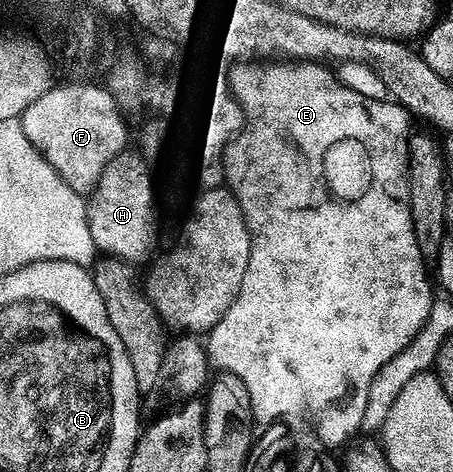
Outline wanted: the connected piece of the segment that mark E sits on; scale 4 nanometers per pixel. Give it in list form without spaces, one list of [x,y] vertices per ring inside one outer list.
[[[268,61],[265,67],[260,67],[256,72],[244,71],[237,77],[236,83],[234,79],[234,89],[241,100],[249,99],[250,102],[256,103],[256,107],[260,110],[260,124],[256,127],[256,136],[252,139],[252,144],[248,147],[248,160],[244,163],[244,176],[240,179],[240,191],[238,195],[241,200],[241,206],[245,209],[245,218],[249,223],[249,230],[253,236],[252,256],[250,257],[250,265],[246,277],[242,281],[242,289],[238,293],[238,297],[230,305],[230,309],[226,309],[226,313],[221,317],[218,325],[212,327],[212,330],[206,335],[206,350],[208,353],[208,362],[213,368],[219,369],[221,372],[229,375],[237,375],[242,381],[242,385],[248,391],[249,401],[251,403],[253,416],[257,420],[260,419],[264,423],[272,423],[275,419],[288,419],[291,415],[297,415],[300,419],[312,419],[312,423],[316,426],[316,431],[320,434],[320,439],[328,447],[343,448],[345,444],[353,438],[352,434],[359,432],[363,425],[363,415],[366,413],[367,397],[370,394],[370,385],[374,381],[375,374],[392,357],[402,352],[412,341],[415,335],[422,329],[424,322],[427,320],[427,314],[430,313],[431,305],[434,300],[434,283],[430,278],[429,268],[424,262],[422,253],[418,249],[418,241],[414,233],[414,221],[412,220],[412,210],[410,209],[410,193],[408,192],[408,142],[413,134],[413,120],[410,118],[410,112],[402,103],[383,99],[367,99],[362,93],[356,92],[347,86],[343,78],[339,74],[335,75],[331,66],[325,65],[320,61]]]

